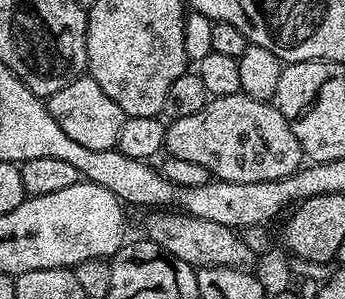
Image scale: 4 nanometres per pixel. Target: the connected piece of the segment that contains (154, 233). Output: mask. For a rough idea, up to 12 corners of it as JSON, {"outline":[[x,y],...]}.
{"outline":[[159,210],[146,239],[201,268],[250,269],[240,233]]}

